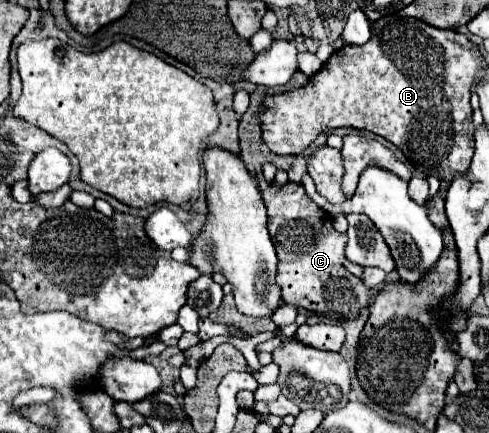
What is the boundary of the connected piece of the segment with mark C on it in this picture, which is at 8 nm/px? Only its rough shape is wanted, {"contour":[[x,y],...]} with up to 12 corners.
{"contour":[[287,183],[259,185],[283,301],[331,321],[369,307],[347,235]]}

